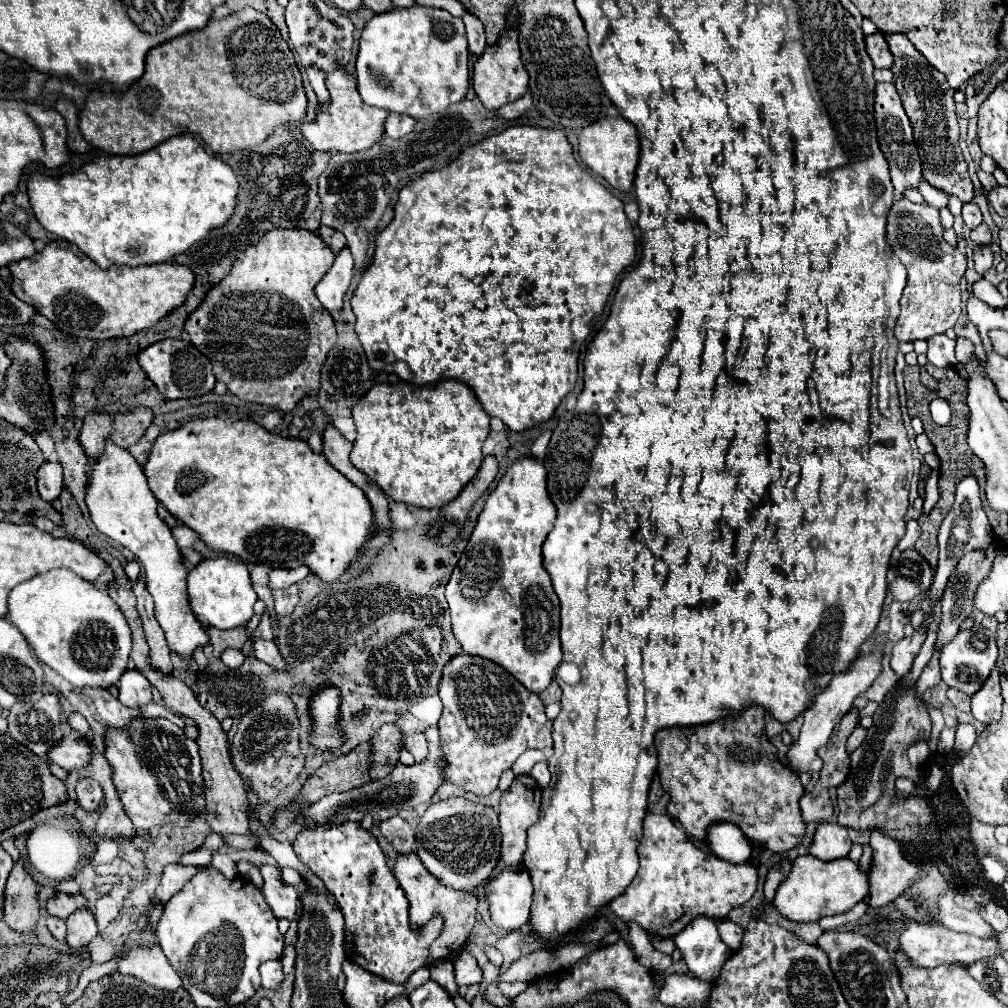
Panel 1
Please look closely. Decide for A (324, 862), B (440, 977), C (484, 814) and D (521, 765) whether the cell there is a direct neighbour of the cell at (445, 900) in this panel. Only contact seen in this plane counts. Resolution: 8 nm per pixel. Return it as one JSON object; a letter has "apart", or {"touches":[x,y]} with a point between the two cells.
{"A":{"touches":[408,916]},"B":{"touches":[440,960]},"C":{"touches":[440,880]},"D":"apart"}

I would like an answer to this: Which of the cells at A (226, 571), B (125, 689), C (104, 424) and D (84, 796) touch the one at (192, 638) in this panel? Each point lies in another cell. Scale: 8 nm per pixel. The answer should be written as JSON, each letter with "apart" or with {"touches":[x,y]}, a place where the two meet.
{"A":{"touches":[188,598]},"B":"apart","C":{"touches":[112,443]},"D":"apart"}

